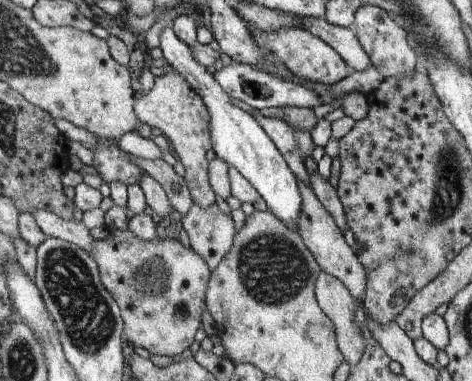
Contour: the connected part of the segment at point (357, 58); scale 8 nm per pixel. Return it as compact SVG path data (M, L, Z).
M298 17L301 18L301 28L326 41L345 61L352 71L366 70L372 66L369 56L362 48L352 27L339 27L331 25L324 17Z

